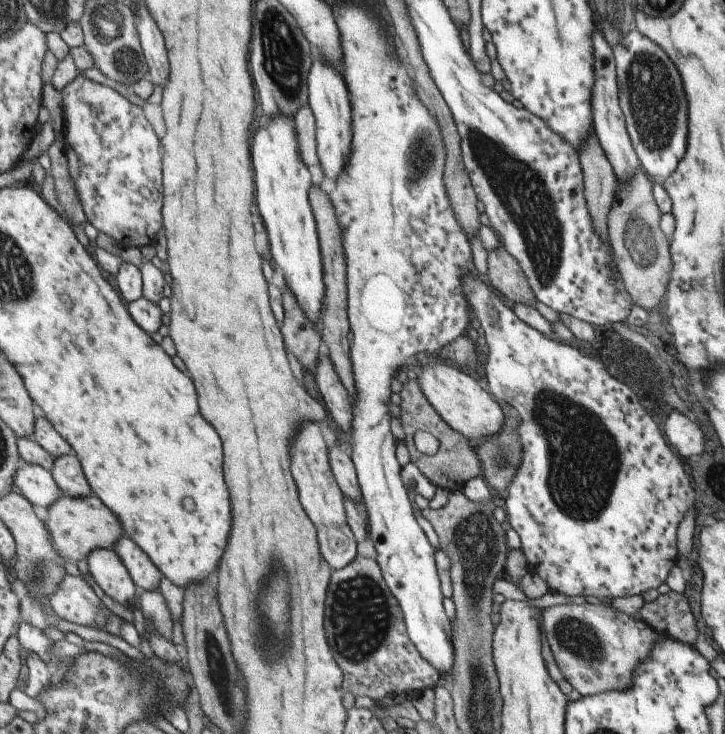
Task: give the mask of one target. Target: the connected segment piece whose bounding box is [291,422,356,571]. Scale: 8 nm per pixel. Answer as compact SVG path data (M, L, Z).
M321 422L303 426L291 444L291 474L299 502L317 530L319 552L332 571L341 570L356 556L356 542L346 521L343 496L329 468L327 447L321 435Z

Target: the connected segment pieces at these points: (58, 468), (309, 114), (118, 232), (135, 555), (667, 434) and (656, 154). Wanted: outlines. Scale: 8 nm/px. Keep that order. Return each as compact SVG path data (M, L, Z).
M73 452L61 458L54 458L50 474L63 496L83 498L92 494L78 458Z
M308 104L301 106L294 114L293 124L295 124L295 134L297 134L297 148L301 162L309 168L318 163L315 142L315 120L313 112Z
M76 76L69 82L63 90L61 90L62 106L64 112L64 126L63 126L63 154L67 158L67 170L69 170L69 178L75 186L75 194L77 200L81 204L81 208L86 216L86 221L95 227L97 233L101 232L107 234L107 237L113 239L121 248L140 248L141 246L151 245L155 242L155 234L161 230L161 172L159 172L159 140L151 128L151 124L145 120L145 116L141 114L141 109L129 103L129 101L116 91L112 86L103 86L97 82L91 82L83 76Z
M125 534L113 544L113 552L121 558L125 570L129 572L129 578L132 578L133 584L143 588L143 590L155 591L161 579L161 572L157 570L157 566L153 566L153 562L147 558L147 554L135 546L131 542L131 538Z
M673 410L669 411L661 424L666 442L681 459L687 462L687 458L701 454L703 436L695 426L695 422L681 412Z
M635 28L613 46L612 54L618 103L631 146L649 180L662 182L677 168L687 148L687 106L681 78L665 52Z

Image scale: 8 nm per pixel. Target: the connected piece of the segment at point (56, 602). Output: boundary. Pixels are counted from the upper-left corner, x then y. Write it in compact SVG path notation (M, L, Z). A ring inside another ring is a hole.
M63 576L47 604L59 619L99 630L103 630L107 614L113 614L103 607L101 616L101 601L80 576Z

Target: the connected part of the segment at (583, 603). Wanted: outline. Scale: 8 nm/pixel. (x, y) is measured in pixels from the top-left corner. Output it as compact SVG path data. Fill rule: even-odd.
M580 599L544 608L541 629L559 672L572 686L573 694L581 698L608 690L625 690L631 686L633 670L641 666L641 660L647 660L651 644L664 639L642 620L635 620L632 615L617 611L609 604Z

